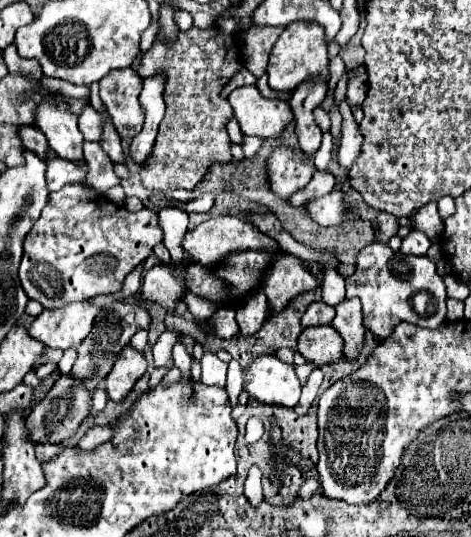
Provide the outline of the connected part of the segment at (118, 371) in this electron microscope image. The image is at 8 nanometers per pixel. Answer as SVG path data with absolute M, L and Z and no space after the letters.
M127 345L125 351L121 351L119 359L115 361L111 373L105 379L107 397L115 403L123 401L131 393L137 379L143 377L145 371L147 371L145 357L139 351L135 351L133 347Z

